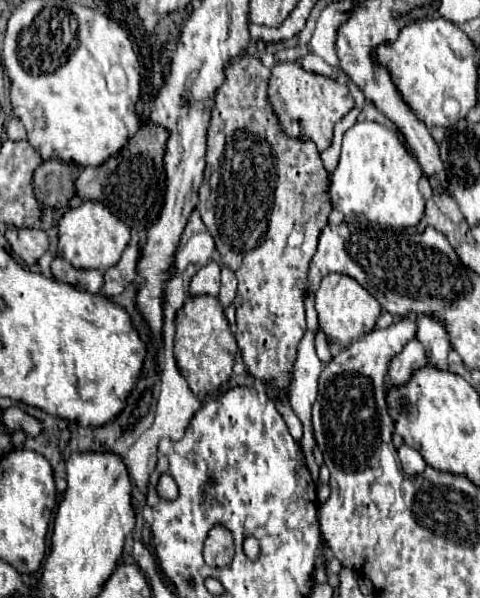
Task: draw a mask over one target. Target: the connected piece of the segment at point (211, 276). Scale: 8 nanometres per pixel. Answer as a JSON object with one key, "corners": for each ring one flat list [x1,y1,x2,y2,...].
{"corners":[[208,262,194,274,188,292,192,296,200,296,200,294,218,296,218,288,220,288,220,266,216,262]]}

